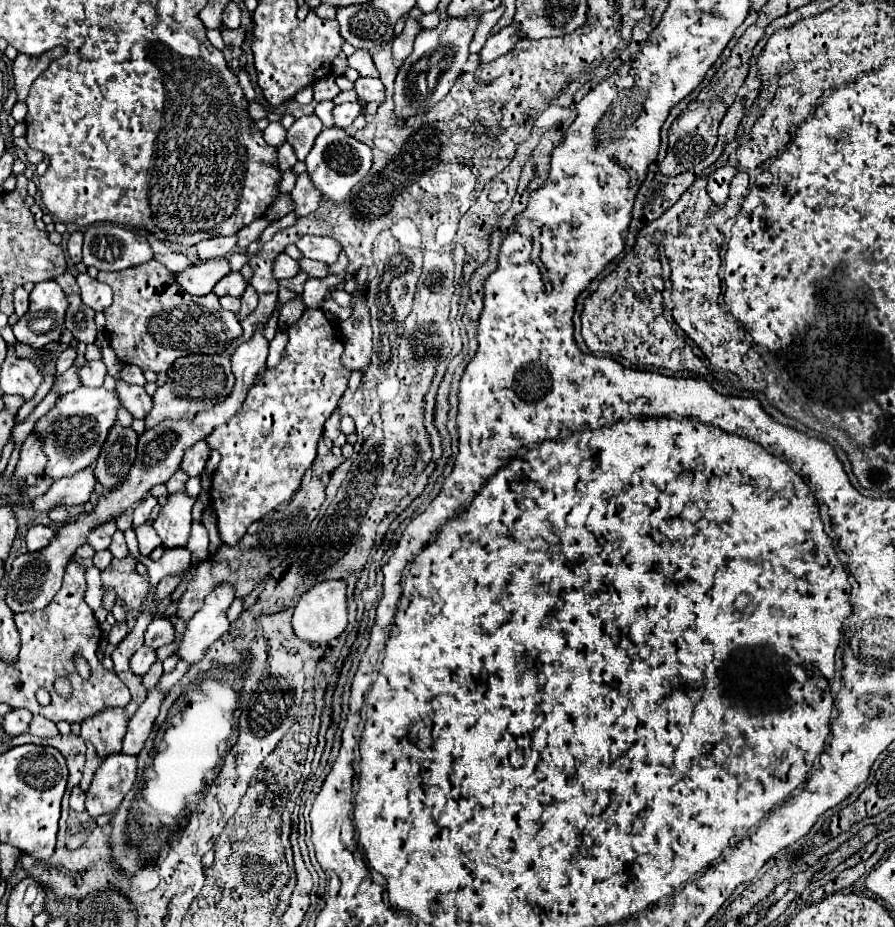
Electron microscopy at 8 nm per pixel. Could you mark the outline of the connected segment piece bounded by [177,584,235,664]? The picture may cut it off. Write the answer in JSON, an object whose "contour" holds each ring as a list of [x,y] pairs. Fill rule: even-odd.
{"contour":[[[223,584],[217,586],[207,598],[205,604],[187,624],[187,632],[179,642],[179,656],[187,662],[199,662],[203,652],[229,630],[227,610],[235,600],[235,590]]]}

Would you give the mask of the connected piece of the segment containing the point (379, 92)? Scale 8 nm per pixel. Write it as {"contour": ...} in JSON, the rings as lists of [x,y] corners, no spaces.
{"contour":[[[357,78],[353,84],[359,98],[379,104],[385,100],[385,86],[379,82],[379,78]]]}

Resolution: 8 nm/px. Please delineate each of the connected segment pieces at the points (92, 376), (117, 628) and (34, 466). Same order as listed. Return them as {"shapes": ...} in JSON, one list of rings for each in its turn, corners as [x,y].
{"shapes":[[[[99,360],[99,362],[87,362],[81,370],[79,370],[79,380],[83,382],[83,386],[91,386],[91,388],[97,388],[97,386],[103,386],[103,378],[107,374],[107,368],[105,364]]],[[[115,622],[113,624],[113,630],[111,630],[111,634],[109,634],[109,644],[111,646],[117,646],[125,636],[127,636],[127,632],[129,632],[129,628],[127,628],[127,624],[125,622]]],[[[31,432],[21,446],[21,458],[15,468],[15,476],[17,478],[27,478],[29,474],[41,476],[45,464],[47,464],[47,456],[43,454],[43,440],[35,432]]]]}

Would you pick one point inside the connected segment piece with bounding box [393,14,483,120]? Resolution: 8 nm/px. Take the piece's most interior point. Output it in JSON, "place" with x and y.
{"place":[429,73]}

